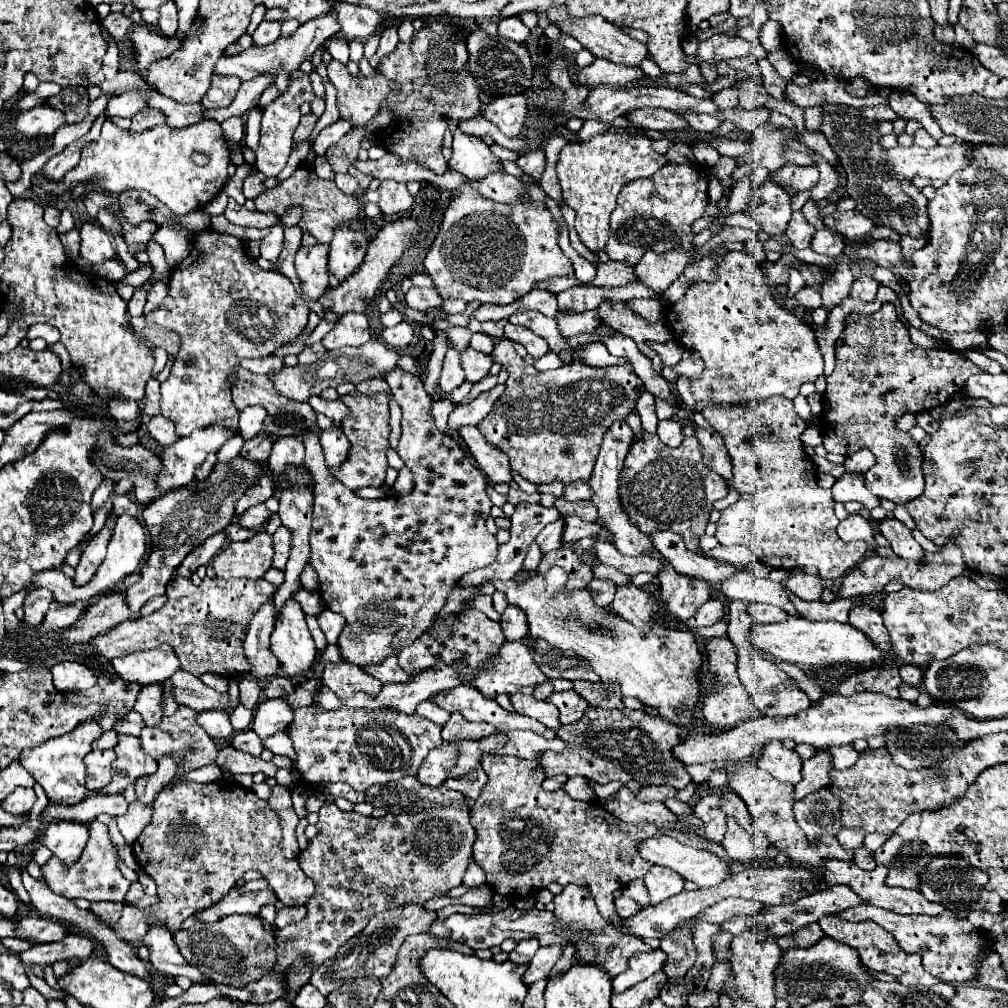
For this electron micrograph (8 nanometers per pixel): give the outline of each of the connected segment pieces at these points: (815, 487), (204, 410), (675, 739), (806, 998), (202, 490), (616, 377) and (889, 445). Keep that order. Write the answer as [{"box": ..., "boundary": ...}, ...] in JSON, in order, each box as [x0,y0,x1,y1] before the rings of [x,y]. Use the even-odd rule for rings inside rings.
[{"box":[704,397,868,580],"boundary":[[[770,397],[756,409],[704,409],[704,419],[722,437],[726,437],[726,425],[722,425],[722,421],[726,421],[726,413],[742,413],[742,451],[728,451],[734,465],[732,479],[728,479],[726,485],[738,491],[739,499],[722,511],[716,531],[720,545],[748,547],[758,561],[774,569],[788,569],[788,565],[816,565],[822,579],[836,580],[846,575],[866,557],[868,543],[840,541],[836,533],[839,520],[834,513],[831,490],[822,489],[816,481],[816,465],[804,453],[800,441],[806,421],[796,415],[792,401],[784,397]],[[772,445],[776,445],[776,449],[770,449]],[[820,555],[824,556],[821,565],[818,565]]]},{"box":[148,229,310,437],"boundary":[[[214,229],[198,233],[190,255],[172,273],[168,297],[158,305],[158,309],[148,313],[148,321],[174,329],[182,339],[182,347],[172,371],[160,385],[162,415],[170,417],[170,421],[176,425],[178,437],[188,437],[194,429],[204,429],[210,425],[234,425],[234,429],[238,429],[240,411],[232,403],[228,383],[230,371],[236,369],[242,359],[268,357],[274,353],[274,349],[298,337],[308,323],[308,315],[310,307],[296,293],[292,281],[280,271],[264,271],[252,257],[246,255],[244,241]]]},{"box":[538,707,692,791],"boundary":[[[588,707],[580,721],[560,725],[558,737],[568,743],[566,751],[550,759],[542,757],[538,761],[540,765],[544,765],[548,777],[556,777],[560,773],[568,777],[580,775],[600,785],[606,785],[610,781],[620,781],[624,785],[628,781],[638,781],[642,787],[670,785],[676,791],[682,791],[692,783],[686,765],[682,765],[682,761],[678,761],[672,753],[672,747],[680,743],[680,729],[662,717],[648,715],[646,711],[604,711],[600,707]]]},{"box":[774,937,870,1007],"boundary":[[[822,937],[816,945],[808,949],[788,949],[784,951],[784,957],[774,971],[776,975],[776,995],[784,997],[788,1003],[800,1001],[802,1005],[808,1005],[810,1001],[818,1001],[818,997],[828,997],[828,1001],[834,1001],[838,1007],[850,1007],[850,1005],[862,1005],[862,993],[858,989],[850,987],[848,981],[870,981],[870,973],[862,965],[858,951],[854,947],[848,947],[844,943],[838,943],[830,937]]]},{"box":[126,457,268,611],"boundary":[[[234,457],[228,463],[216,461],[214,473],[210,473],[206,481],[194,481],[186,487],[172,489],[170,493],[164,493],[164,497],[158,497],[146,505],[142,517],[150,531],[150,553],[140,571],[140,581],[126,591],[126,603],[130,611],[138,611],[154,595],[166,593],[166,585],[170,583],[176,567],[184,561],[186,553],[202,545],[206,537],[222,533],[232,523],[238,497],[242,497],[252,485],[258,485],[258,479],[268,475],[268,471],[268,467],[254,465],[244,457]]]},{"box":[478,339,644,483],"boundary":[[[502,339],[492,351],[492,361],[500,363],[508,371],[508,381],[506,381],[504,393],[498,397],[488,417],[480,421],[478,429],[484,433],[484,437],[490,443],[506,451],[510,457],[512,469],[532,483],[550,483],[554,479],[562,479],[564,483],[588,481],[594,469],[594,461],[598,457],[598,449],[602,445],[604,433],[610,429],[614,421],[624,421],[626,415],[634,411],[636,401],[644,391],[640,377],[634,373],[634,369],[628,363],[608,365],[608,367],[590,367],[582,363],[578,351],[574,353],[572,363],[566,363],[556,371],[538,371],[534,369],[534,365],[528,365],[514,351],[512,341]]]},{"box":[822,303,984,505],"boundary":[[[882,303],[880,311],[872,315],[850,313],[846,317],[846,327],[842,335],[836,339],[836,369],[828,375],[828,387],[824,393],[824,403],[828,411],[822,411],[822,437],[828,453],[838,453],[850,457],[860,449],[870,449],[876,457],[876,465],[866,473],[866,487],[878,499],[888,499],[892,503],[904,505],[916,499],[924,489],[922,475],[922,451],[920,445],[908,435],[894,427],[894,417],[904,413],[922,413],[928,409],[936,409],[946,405],[956,393],[960,393],[968,381],[968,377],[984,373],[978,365],[958,355],[956,351],[924,351],[912,343],[908,329],[896,317],[896,307],[892,303]],[[904,447],[910,457],[910,471],[904,473],[894,461],[894,449]]]}]

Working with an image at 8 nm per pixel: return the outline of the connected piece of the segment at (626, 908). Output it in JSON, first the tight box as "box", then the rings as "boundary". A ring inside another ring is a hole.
{"box":[616,897,642,919],"boundary":[[[618,897],[616,899],[616,911],[622,919],[630,919],[630,917],[634,917],[634,913],[640,913],[642,907],[628,897]]]}

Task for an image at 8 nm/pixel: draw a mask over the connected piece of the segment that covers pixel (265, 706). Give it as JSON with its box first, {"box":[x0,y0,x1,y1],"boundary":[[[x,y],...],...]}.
{"box":[252,701,294,739],"boundary":[[[262,701],[254,713],[252,729],[260,739],[266,739],[290,725],[294,719],[294,709],[284,701]]]}

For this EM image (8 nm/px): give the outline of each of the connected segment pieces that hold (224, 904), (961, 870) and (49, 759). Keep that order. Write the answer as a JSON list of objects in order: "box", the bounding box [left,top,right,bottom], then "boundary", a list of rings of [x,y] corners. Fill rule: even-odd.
[{"box":[182,879,278,929],"boundary":[[[260,879],[260,881],[250,881],[246,883],[242,889],[232,889],[220,903],[188,917],[184,923],[182,923],[182,929],[188,929],[192,923],[196,923],[198,919],[204,919],[204,921],[218,921],[220,917],[224,915],[232,915],[232,913],[252,913],[252,915],[258,915],[260,913],[260,907],[268,905],[268,903],[276,903],[278,897],[276,893],[270,889],[268,881]]]},{"box":[920,857,1004,913],"boundary":[[[934,857],[926,869],[920,871],[920,893],[932,901],[940,903],[944,909],[950,911],[988,911],[988,913],[1000,913],[1004,909],[1004,901],[996,895],[984,889],[988,877],[980,869],[974,869],[968,861],[962,861],[962,857]]]},{"box":[20,721,102,805],"boundary":[[[82,721],[82,725],[78,725],[70,733],[54,737],[38,747],[24,749],[20,755],[20,765],[36,779],[36,783],[42,785],[48,799],[60,801],[66,805],[76,805],[78,801],[88,797],[88,789],[84,785],[86,765],[82,761],[92,751],[92,743],[100,735],[102,735],[102,727],[98,725],[98,721]],[[82,731],[84,731],[84,735],[82,735]]]}]

